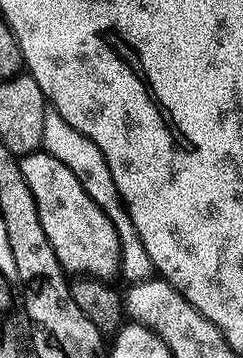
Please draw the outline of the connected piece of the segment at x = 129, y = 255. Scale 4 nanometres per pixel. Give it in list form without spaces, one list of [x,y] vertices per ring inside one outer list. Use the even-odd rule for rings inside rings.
[[[51,109],[46,113],[46,121],[42,125],[42,137],[44,138],[43,150],[58,157],[58,161],[62,161],[62,165],[66,165],[66,169],[70,169],[74,177],[78,177],[78,185],[82,185],[82,189],[90,193],[90,201],[94,201],[94,205],[98,205],[98,209],[102,209],[102,213],[114,225],[120,238],[120,275],[128,278],[129,284],[144,283],[153,278],[154,268],[146,253],[146,245],[142,245],[134,229],[134,221],[130,221],[128,211],[120,200],[120,194],[114,185],[114,177],[110,173],[110,165],[106,165],[106,157],[102,157],[102,149],[98,149],[98,145],[94,145],[90,137],[78,133],[78,129],[70,125],[70,121],[66,121],[57,111]]]

